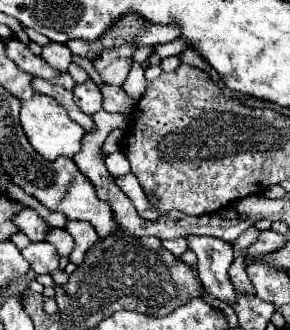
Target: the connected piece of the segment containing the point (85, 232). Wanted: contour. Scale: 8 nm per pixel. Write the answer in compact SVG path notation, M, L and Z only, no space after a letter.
M71 220L71 222L67 222L65 230L67 230L67 232L73 236L73 240L75 240L75 248L73 248L73 254L69 256L69 260L79 266L79 264L83 262L87 250L89 250L93 244L97 244L101 238L99 238L99 234L93 230L93 226L89 226L89 222L75 222L75 220Z

